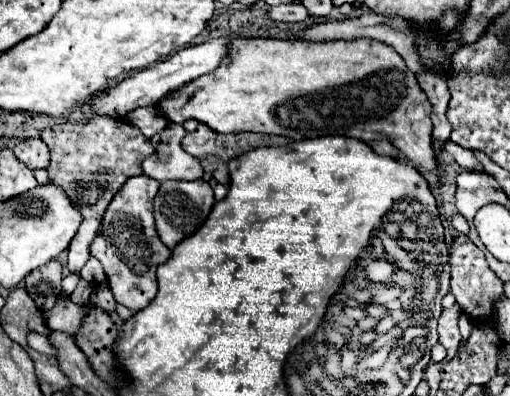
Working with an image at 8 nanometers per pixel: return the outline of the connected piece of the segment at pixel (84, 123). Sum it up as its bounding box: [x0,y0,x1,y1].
[41,98,153,272]

